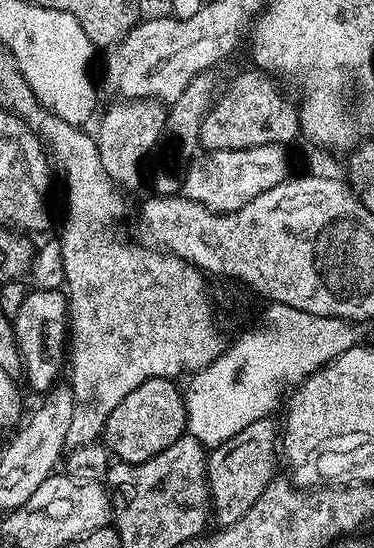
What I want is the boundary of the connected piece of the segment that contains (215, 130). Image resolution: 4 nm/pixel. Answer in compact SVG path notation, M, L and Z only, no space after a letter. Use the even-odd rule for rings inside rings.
M259 70L238 76L233 94L223 100L218 99L200 126L199 146L204 151L253 149L255 146L280 144L288 145L296 135L300 135L300 109L295 100L287 98L277 86L278 81Z

